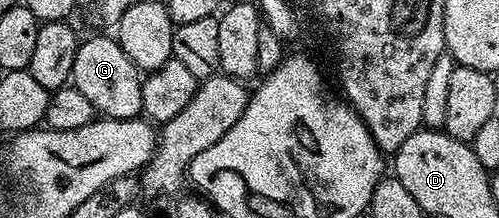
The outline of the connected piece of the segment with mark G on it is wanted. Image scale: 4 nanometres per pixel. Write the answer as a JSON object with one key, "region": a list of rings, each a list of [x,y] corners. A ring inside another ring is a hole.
{"region":[[[111,35],[92,36],[81,39],[80,49],[74,58],[71,87],[82,90],[90,106],[101,117],[110,120],[134,120],[143,113],[142,86],[144,81],[140,69],[126,58],[126,50]]]}

